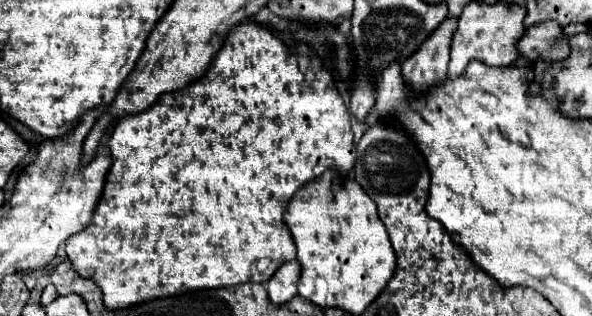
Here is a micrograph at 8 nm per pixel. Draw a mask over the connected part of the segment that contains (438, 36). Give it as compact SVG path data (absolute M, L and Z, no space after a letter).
M447 17L419 45L417 51L403 61L403 77L405 81L409 81L411 89L423 91L447 79L447 63L455 29L457 29L457 17Z

